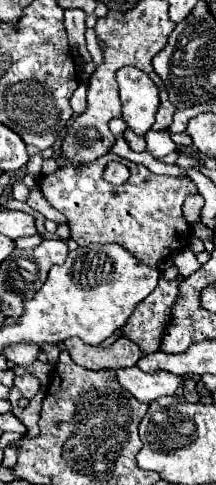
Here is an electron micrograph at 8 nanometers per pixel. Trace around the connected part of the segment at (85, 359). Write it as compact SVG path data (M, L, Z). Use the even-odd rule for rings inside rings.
M125 336L117 338L115 344L109 348L89 346L89 344L81 342L79 338L67 338L63 344L65 344L67 352L71 354L73 362L87 370L127 368L127 366L135 366L139 362L139 358L143 356L139 346L131 340L127 340Z

